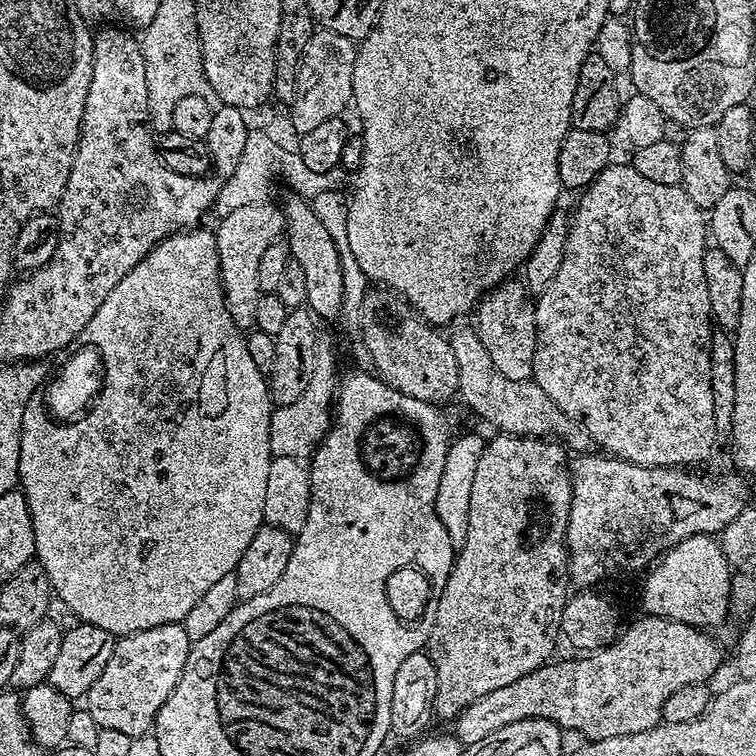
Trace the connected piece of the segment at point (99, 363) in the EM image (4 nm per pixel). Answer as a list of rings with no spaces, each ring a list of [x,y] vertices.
[[[100,344],[67,348],[64,358],[64,365],[53,376],[51,373],[36,390],[40,395],[40,408],[44,408],[44,420],[48,420],[52,428],[76,428],[76,424],[84,424],[84,420],[96,412],[96,404],[100,404],[108,388],[108,359]]]

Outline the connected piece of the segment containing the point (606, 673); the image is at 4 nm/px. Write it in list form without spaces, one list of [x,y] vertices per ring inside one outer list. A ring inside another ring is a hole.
[[[645,615],[643,619],[634,621],[625,632],[623,629],[619,639],[589,655],[592,656],[589,660],[564,660],[561,664],[549,662],[518,678],[518,682],[510,682],[510,686],[490,690],[490,694],[486,694],[455,717],[456,739],[464,746],[477,744],[490,738],[490,734],[498,734],[498,730],[502,730],[502,726],[510,726],[510,722],[522,722],[535,716],[552,720],[564,730],[573,728],[589,741],[618,738],[655,728],[661,723],[666,698],[670,698],[674,690],[682,690],[682,686],[687,684],[711,681],[711,676],[720,668],[720,648],[708,637],[711,635],[707,631],[693,628],[691,624],[669,620],[663,616]]]

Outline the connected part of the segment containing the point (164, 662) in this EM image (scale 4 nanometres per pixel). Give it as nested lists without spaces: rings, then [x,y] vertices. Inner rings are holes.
[[[183,623],[163,624],[119,637],[106,670],[88,691],[86,707],[90,718],[98,722],[100,729],[119,730],[131,737],[149,735],[155,729],[158,710],[162,710],[182,678],[193,643]]]

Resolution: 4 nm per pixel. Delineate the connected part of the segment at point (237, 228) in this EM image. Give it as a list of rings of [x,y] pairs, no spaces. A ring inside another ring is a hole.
[[[272,202],[240,206],[224,216],[221,224],[214,228],[218,262],[220,263],[220,280],[224,284],[224,297],[232,315],[232,321],[242,330],[255,325],[254,314],[258,310],[258,302],[262,295],[258,282],[258,262],[262,262],[262,254],[266,254],[266,246],[277,243],[285,231],[284,213]]]

